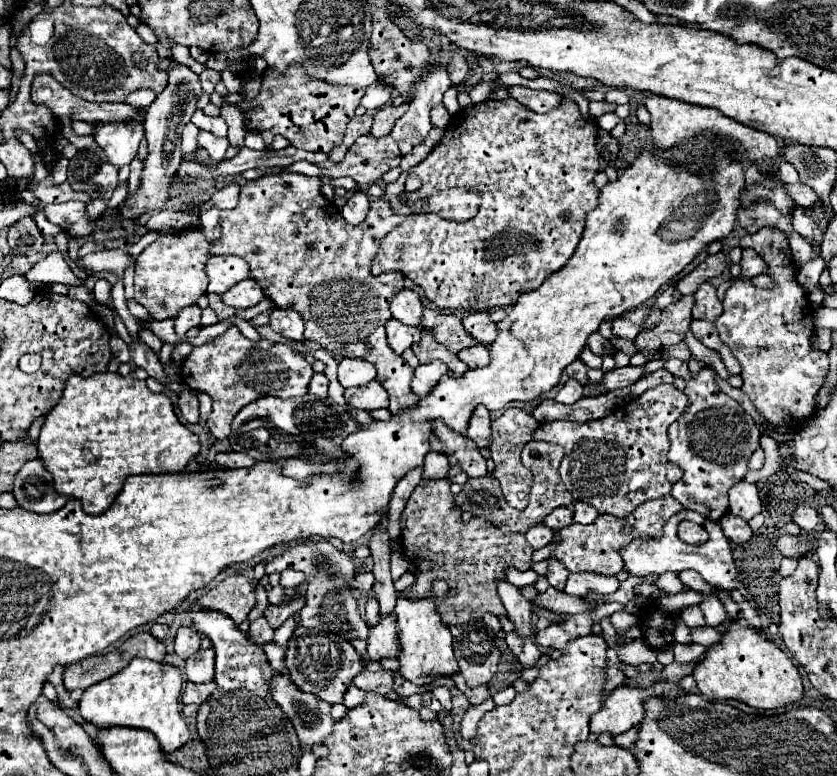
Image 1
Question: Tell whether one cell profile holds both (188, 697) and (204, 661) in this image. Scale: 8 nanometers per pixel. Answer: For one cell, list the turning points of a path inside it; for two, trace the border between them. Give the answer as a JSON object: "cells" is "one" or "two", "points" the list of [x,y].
{"cells":"two","points":[[185,681],[192,681],[192,683],[204,684],[211,683],[214,680]]}

